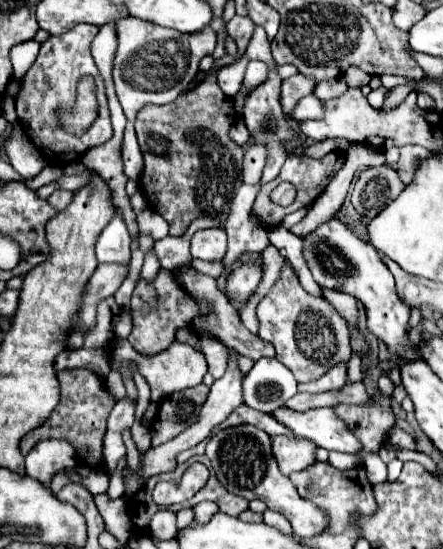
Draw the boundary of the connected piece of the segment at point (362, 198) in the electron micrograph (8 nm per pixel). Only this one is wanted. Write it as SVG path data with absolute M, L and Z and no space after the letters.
M388 165L364 169L352 191L352 205L360 215L374 219L390 201L394 201L394 197L404 191L404 187L406 185L400 181L398 173Z

